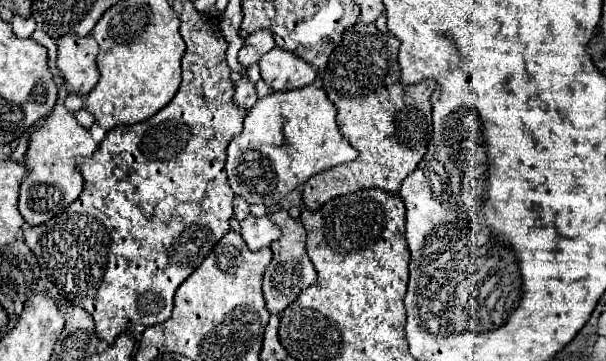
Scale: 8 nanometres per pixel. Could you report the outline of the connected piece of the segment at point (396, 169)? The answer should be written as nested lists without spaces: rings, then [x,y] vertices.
[[[356,23],[352,29],[348,29],[342,37],[342,43],[332,51],[326,73],[322,77],[322,89],[326,91],[328,99],[336,105],[338,109],[338,129],[342,137],[358,149],[358,157],[346,165],[338,165],[332,169],[326,169],[314,177],[310,177],[302,189],[302,199],[308,209],[320,209],[326,201],[354,193],[358,189],[382,189],[386,193],[396,195],[400,189],[400,183],[426,153],[426,145],[430,139],[432,131],[432,121],[430,121],[430,95],[436,89],[436,81],[426,79],[422,83],[412,85],[402,85],[400,83],[400,65],[396,61],[398,55],[398,45],[400,41],[392,35],[380,33],[376,25],[362,25]]]

